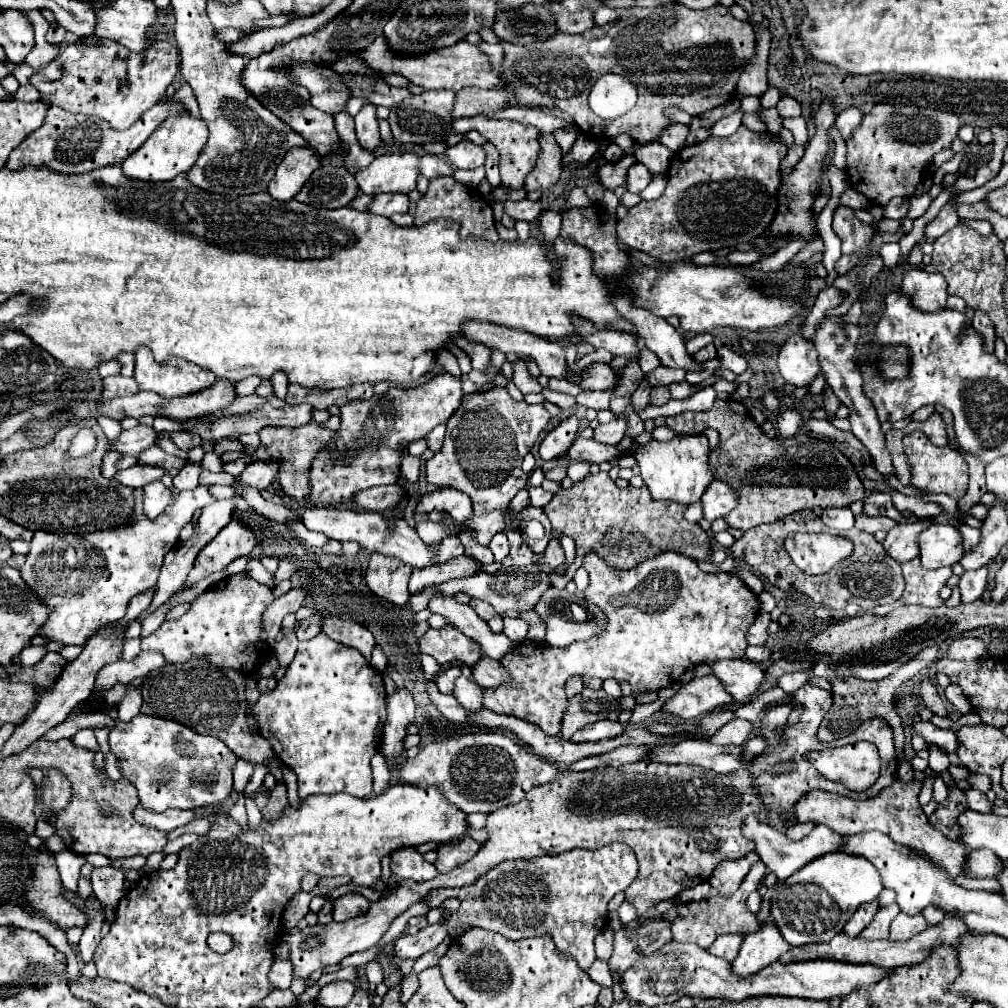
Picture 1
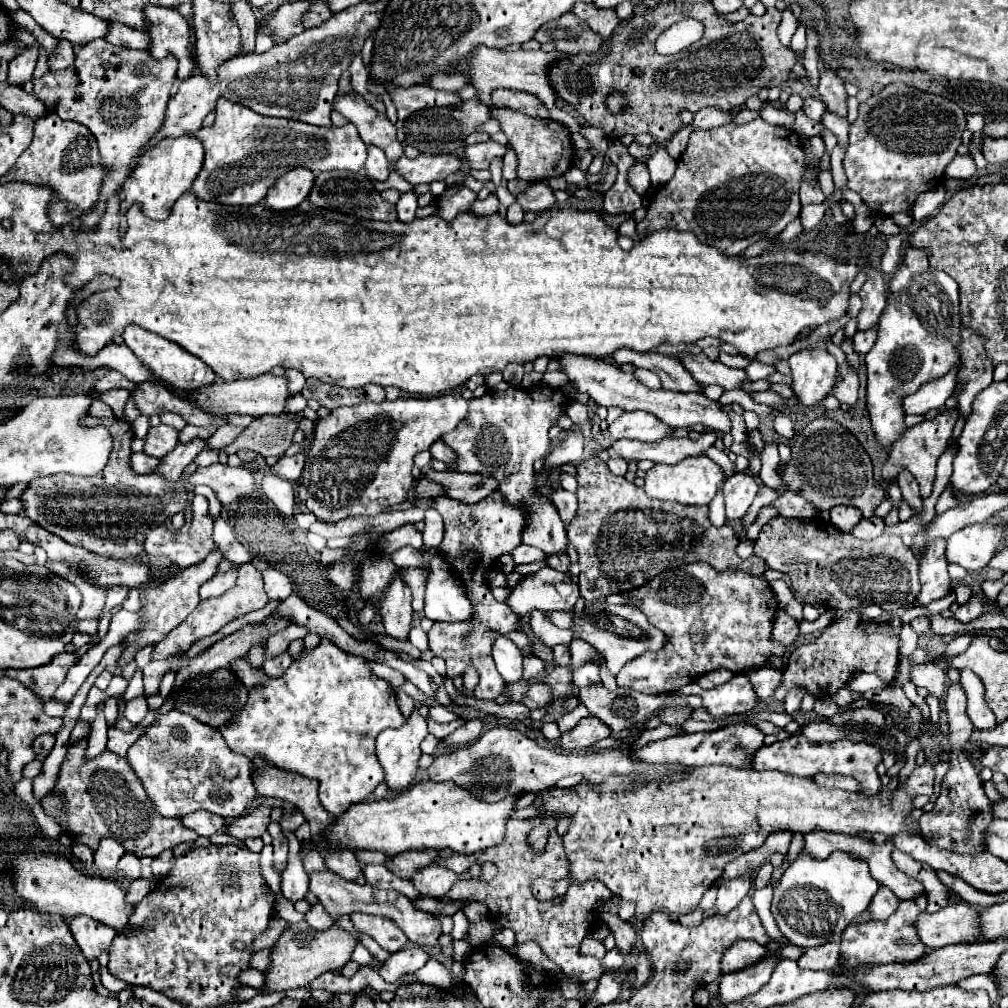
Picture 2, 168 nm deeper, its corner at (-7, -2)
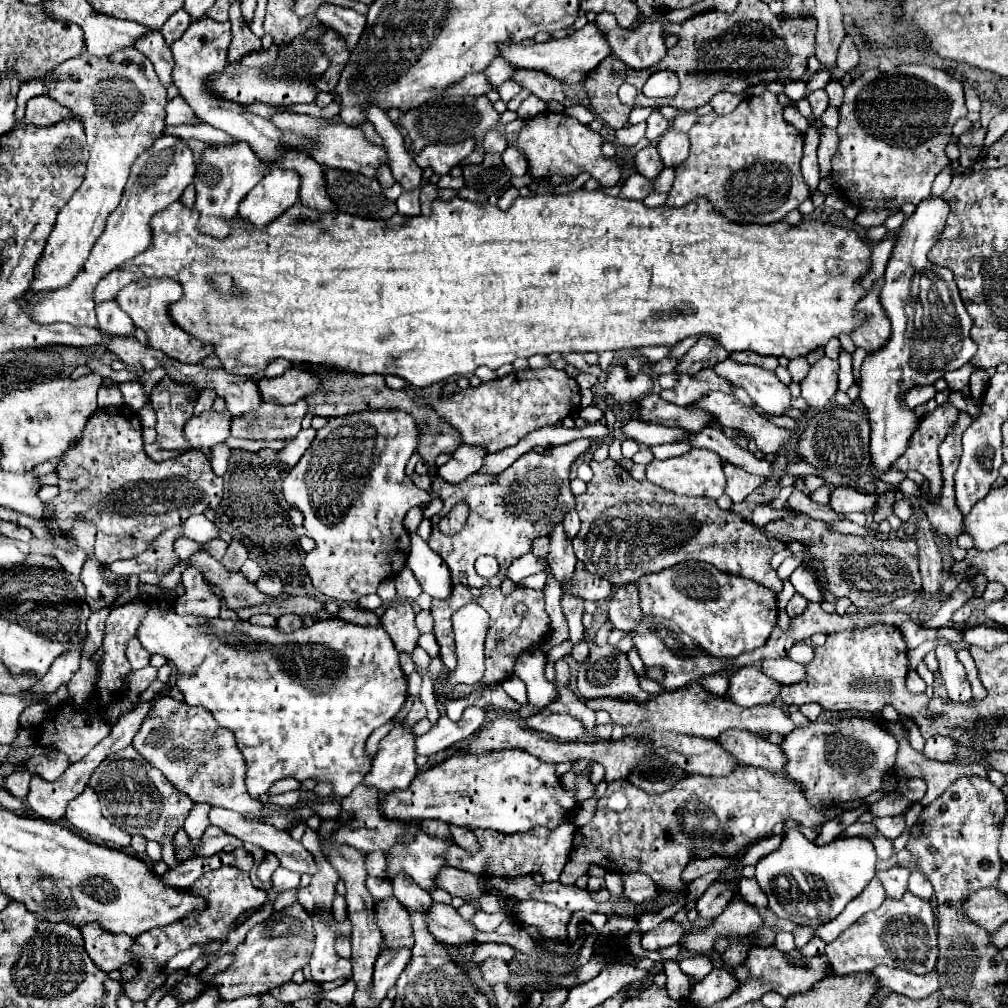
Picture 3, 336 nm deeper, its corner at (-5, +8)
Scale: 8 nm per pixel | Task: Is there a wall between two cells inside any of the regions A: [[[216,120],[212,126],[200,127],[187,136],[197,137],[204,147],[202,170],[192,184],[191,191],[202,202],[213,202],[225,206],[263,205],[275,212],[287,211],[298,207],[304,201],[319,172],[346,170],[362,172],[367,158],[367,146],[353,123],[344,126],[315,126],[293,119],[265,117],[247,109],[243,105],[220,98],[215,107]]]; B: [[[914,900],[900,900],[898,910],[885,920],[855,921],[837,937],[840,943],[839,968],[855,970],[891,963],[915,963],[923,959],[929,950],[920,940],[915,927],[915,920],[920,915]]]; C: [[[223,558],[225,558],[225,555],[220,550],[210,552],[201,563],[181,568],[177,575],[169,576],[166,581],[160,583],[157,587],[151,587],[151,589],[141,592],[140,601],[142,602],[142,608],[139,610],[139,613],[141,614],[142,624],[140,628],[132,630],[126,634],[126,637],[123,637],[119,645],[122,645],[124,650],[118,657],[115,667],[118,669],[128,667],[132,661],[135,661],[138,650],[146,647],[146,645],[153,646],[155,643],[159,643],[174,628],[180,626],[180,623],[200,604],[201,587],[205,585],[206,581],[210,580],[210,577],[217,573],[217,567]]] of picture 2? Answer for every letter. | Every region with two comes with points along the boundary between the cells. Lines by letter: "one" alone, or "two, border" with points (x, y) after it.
A: two, border (315, 175), (302, 167), (289, 170), (265, 192), (261, 203)
B: one
C: one

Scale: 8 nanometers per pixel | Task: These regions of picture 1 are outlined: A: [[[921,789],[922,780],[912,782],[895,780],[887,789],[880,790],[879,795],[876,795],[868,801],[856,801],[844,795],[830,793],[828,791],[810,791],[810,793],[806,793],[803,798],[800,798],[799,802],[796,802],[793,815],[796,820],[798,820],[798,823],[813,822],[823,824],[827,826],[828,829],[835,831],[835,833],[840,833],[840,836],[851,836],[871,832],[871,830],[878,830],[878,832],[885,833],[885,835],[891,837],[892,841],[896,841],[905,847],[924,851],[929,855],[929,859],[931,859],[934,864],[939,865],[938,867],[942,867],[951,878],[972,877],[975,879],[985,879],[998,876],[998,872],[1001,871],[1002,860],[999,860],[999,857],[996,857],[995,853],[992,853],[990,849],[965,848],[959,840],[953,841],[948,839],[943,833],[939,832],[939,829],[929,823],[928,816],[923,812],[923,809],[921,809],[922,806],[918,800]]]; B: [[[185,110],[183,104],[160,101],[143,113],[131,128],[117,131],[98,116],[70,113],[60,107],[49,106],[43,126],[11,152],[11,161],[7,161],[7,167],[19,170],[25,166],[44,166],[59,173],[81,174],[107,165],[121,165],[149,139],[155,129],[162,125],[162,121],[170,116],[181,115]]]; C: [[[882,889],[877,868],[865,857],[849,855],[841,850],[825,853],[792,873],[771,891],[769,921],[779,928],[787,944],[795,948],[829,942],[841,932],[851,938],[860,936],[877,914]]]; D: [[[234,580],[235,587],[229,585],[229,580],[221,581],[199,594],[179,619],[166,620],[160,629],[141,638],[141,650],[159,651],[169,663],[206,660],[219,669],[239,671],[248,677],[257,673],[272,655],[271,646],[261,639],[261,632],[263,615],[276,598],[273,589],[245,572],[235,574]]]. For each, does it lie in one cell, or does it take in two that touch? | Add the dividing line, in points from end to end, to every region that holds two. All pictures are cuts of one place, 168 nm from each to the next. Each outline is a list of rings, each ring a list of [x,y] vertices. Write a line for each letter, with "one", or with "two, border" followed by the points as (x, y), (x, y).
A: two, border (966, 848), (964, 867), (968, 876)
B: one
C: two, border (877, 900), (861, 904), (844, 924), (842, 932)
D: one

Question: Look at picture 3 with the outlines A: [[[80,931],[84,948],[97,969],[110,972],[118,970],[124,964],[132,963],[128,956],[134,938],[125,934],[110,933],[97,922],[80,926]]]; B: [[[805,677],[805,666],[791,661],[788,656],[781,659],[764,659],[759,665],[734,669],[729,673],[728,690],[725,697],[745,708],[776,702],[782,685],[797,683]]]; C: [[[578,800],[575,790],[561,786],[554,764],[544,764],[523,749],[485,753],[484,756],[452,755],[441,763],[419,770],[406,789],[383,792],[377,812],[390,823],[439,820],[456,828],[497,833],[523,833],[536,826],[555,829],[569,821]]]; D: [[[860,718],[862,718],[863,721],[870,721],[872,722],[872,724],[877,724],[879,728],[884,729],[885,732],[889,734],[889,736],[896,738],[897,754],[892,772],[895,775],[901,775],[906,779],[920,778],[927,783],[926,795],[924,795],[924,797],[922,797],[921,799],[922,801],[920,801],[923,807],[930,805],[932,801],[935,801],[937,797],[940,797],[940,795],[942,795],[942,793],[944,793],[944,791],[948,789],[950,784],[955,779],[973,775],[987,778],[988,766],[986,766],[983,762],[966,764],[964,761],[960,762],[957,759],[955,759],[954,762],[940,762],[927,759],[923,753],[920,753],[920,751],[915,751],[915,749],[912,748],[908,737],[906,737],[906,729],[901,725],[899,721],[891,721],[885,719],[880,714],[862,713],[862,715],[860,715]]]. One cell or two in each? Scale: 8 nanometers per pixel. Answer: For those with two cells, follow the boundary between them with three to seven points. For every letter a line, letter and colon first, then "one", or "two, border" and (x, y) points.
A: one
B: two, border (759, 665), (759, 668), (766, 675), (782, 684)
C: one
D: one

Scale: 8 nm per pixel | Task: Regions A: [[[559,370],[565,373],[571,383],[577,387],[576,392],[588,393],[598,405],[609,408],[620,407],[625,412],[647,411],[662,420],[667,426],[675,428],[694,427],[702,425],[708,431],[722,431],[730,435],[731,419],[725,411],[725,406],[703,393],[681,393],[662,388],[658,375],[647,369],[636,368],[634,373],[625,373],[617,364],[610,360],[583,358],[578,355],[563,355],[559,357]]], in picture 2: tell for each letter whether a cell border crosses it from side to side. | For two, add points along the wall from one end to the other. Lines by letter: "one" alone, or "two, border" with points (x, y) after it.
A: two, border (634, 373), (642, 383), (650, 388), (661, 388)

